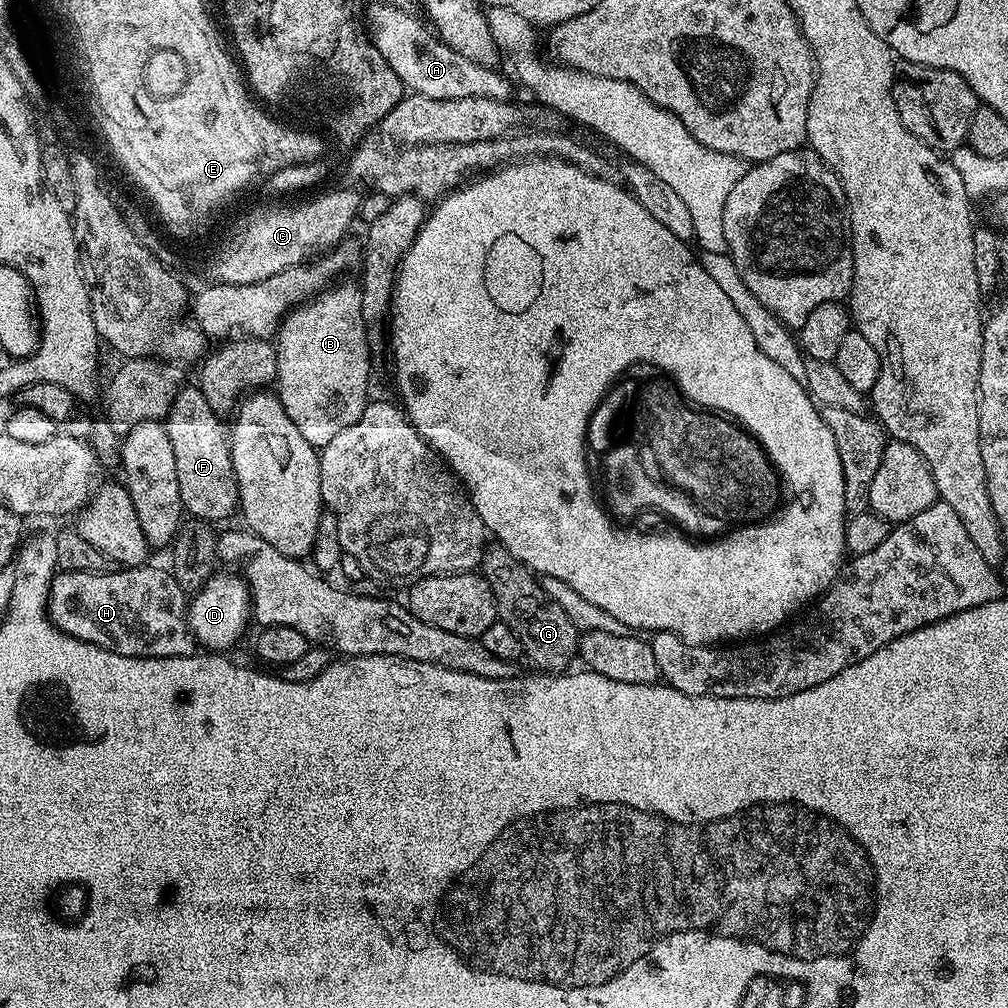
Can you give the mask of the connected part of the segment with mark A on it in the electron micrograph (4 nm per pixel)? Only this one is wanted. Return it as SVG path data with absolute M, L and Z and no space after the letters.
M387 2L372 4L368 8L371 43L376 45L382 58L386 58L390 70L398 74L409 93L435 100L490 98L504 102L511 97L508 95L512 92L512 84L500 71L470 62L462 54L450 50L450 46L429 31L423 19L415 20L412 14Z

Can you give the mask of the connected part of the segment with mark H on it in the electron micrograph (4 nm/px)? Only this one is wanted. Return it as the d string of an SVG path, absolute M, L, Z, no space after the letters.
M167 567L120 568L103 572L57 571L48 595L48 615L58 630L70 634L87 644L110 650L130 658L170 658L190 656L198 645L188 629L186 593L180 588Z

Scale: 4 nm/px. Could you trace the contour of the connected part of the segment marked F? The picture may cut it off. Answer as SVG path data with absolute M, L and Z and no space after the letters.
M185 387L174 398L168 415L163 421L166 434L170 434L170 446L174 446L174 470L178 470L178 494L184 504L184 512L197 521L224 520L238 508L240 495L236 475L232 469L232 445L227 427L220 425L221 417L210 410L210 402L201 394L199 387Z

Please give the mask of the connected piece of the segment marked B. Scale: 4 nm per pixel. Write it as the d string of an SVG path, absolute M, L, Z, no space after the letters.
M335 284L291 309L275 341L275 391L290 414L290 422L317 450L342 434L346 426L354 426L370 399L368 375L372 372L373 349L364 327L360 285Z

